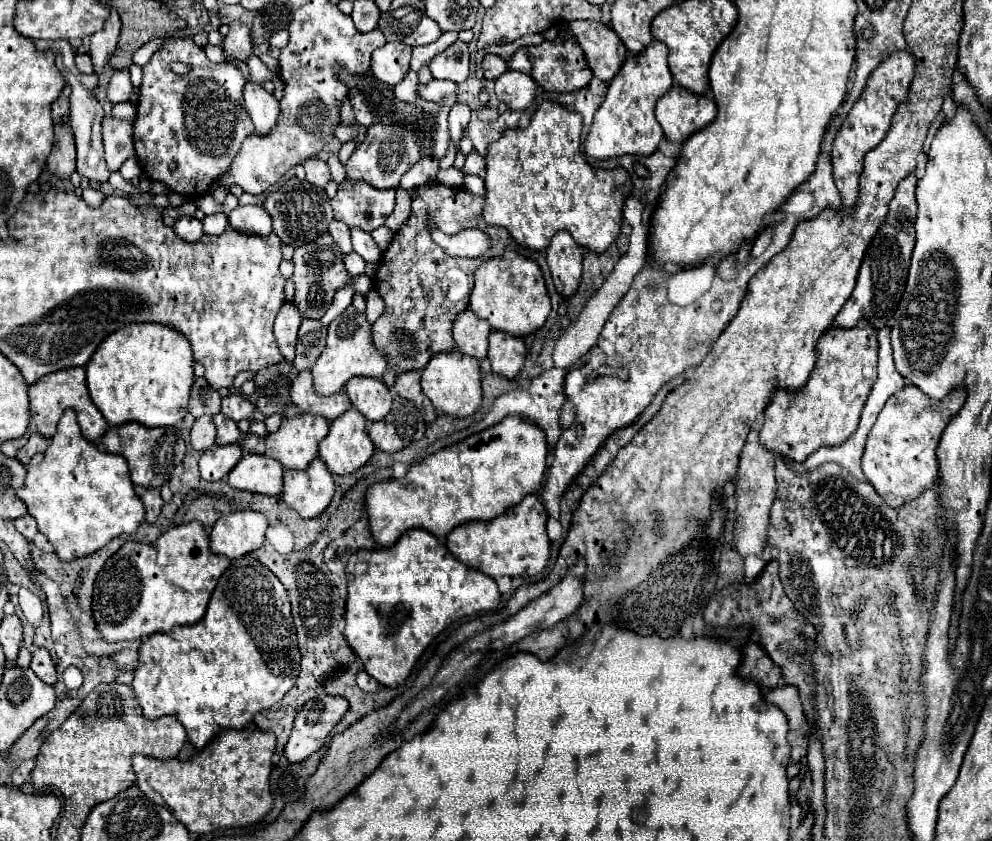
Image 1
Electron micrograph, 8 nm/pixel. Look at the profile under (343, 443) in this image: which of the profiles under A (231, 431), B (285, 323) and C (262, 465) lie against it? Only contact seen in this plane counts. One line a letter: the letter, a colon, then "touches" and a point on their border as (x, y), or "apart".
A: apart
B: apart
C: apart

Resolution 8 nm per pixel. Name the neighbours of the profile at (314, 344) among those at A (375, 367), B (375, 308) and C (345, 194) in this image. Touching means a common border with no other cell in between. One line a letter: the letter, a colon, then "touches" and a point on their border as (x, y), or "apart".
A: touches (322, 350)
B: apart
C: apart

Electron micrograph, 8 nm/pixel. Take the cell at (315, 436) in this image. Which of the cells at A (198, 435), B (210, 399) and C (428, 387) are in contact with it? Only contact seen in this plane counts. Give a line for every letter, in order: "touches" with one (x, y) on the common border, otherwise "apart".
A: apart
B: apart
C: apart

